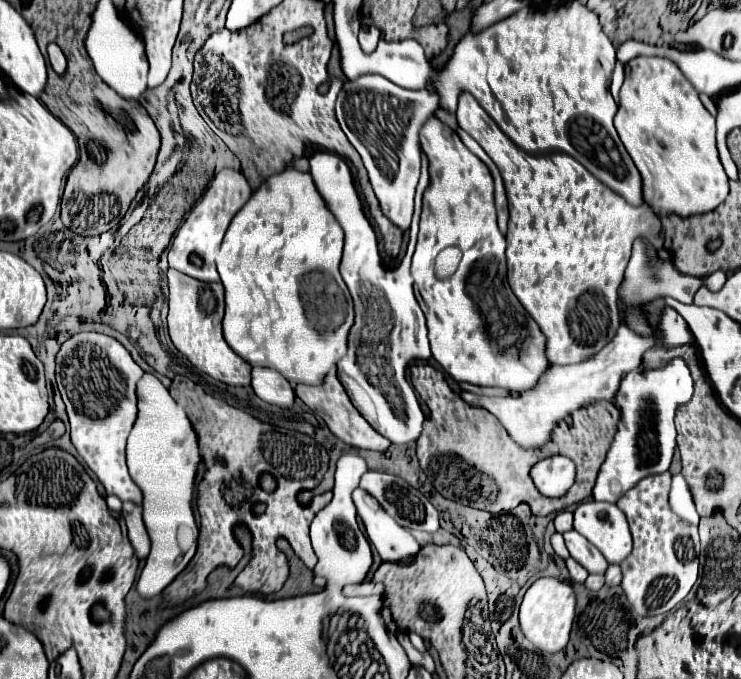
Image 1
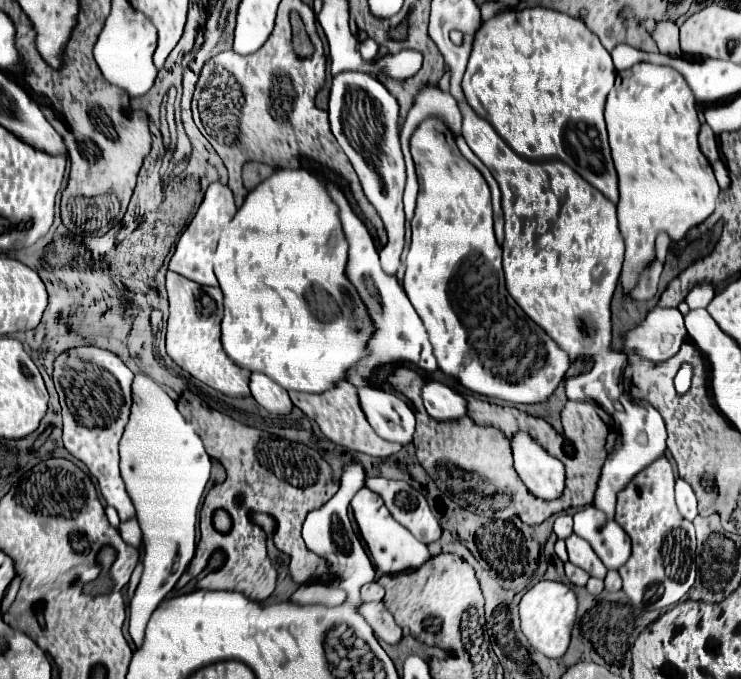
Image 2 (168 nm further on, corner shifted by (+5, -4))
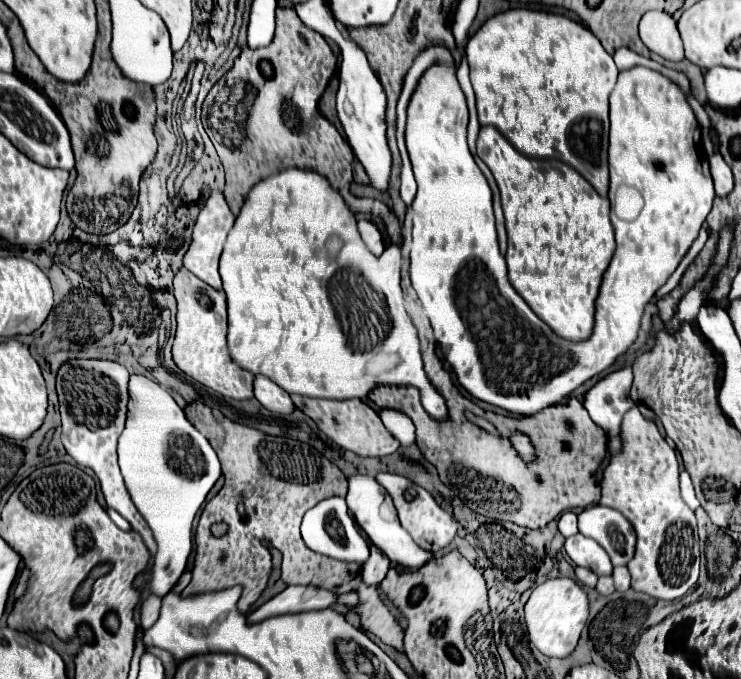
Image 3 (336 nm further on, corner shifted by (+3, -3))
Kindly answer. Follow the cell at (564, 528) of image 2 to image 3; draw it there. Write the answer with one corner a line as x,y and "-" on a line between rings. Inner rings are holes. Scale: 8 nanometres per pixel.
564,512
560,516
560,520
558,520
558,530
566,538
568,536
574,536
578,532
578,528
576,528
576,514
574,512

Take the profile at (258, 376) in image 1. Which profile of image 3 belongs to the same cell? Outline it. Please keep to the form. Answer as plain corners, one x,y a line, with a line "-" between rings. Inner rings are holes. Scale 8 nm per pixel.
258,374
254,380
254,396
270,412
290,414
294,410
294,404
290,400
288,392
284,392
278,384
274,384
270,378
266,378
262,374

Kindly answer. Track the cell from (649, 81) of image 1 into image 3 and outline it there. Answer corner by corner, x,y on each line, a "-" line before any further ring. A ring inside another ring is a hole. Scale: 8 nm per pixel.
444,64
428,68
412,94
406,124
406,146
418,182
418,194
412,202
414,230
410,250
410,280
424,308
424,314
432,324
444,360
454,370
460,386
482,402
500,406
512,414
532,416
560,402
568,392
590,380
594,374
606,370
620,354
624,354
636,342
640,318
646,304
676,270
712,210
712,202
716,198
714,182
702,148
700,124
694,116
686,92
670,78
652,68
634,66
630,70
622,70
616,88
610,94
608,148
612,206
610,218
616,230
618,248
602,280
596,306
594,334
586,342
568,342
556,336
550,326
546,326
526,306
526,302
508,282
506,262
500,254
496,240
492,192
482,170
476,166
468,150
466,124
468,108
456,80
456,68
448,68
-
620,189
643,197
644,205
640,216
623,219
616,214
615,197

